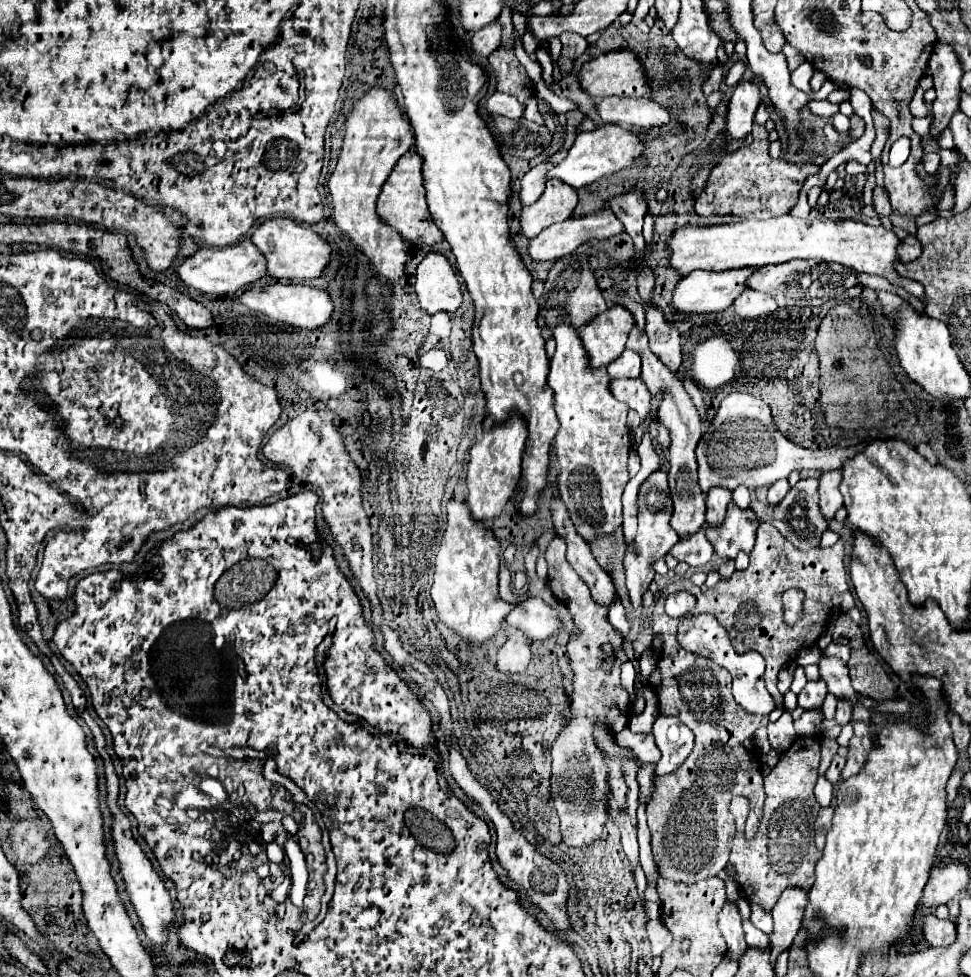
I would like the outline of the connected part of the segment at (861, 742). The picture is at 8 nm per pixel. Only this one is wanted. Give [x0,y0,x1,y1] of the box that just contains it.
[842,723,874,779]

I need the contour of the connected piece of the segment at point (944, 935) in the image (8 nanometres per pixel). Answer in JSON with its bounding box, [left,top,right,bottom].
[922,913,954,945]

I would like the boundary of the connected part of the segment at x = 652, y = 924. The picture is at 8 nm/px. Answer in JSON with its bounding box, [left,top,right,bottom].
[646,919,672,955]

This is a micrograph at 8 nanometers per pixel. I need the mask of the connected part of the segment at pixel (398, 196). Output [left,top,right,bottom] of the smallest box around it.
[376,153,442,245]

